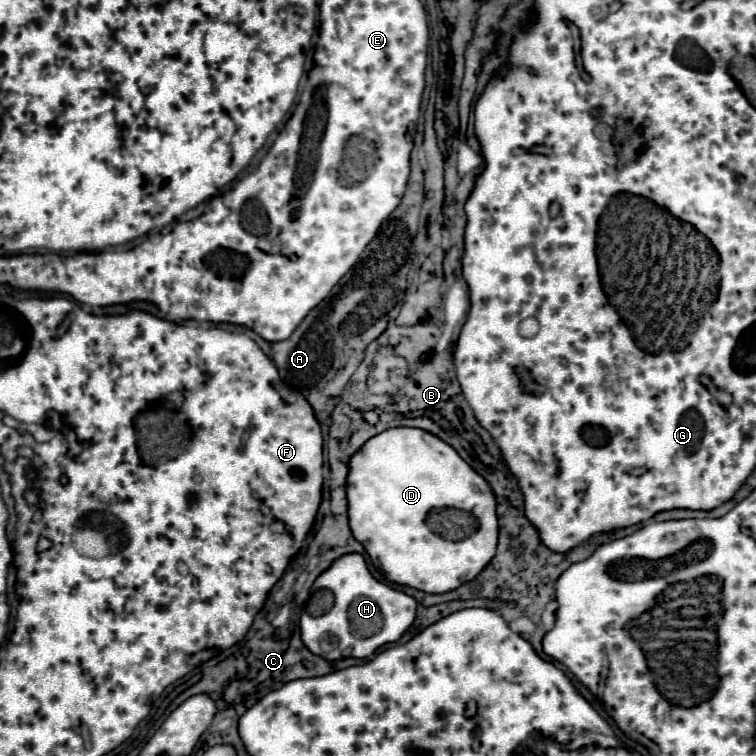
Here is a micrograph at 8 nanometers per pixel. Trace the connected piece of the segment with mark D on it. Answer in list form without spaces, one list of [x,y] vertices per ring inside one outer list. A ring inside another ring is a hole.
[[[392,427],[386,429],[374,437],[370,437],[350,459],[348,463],[348,479],[346,479],[346,499],[348,499],[348,521],[354,539],[366,549],[370,555],[370,561],[376,569],[380,569],[388,581],[398,585],[410,585],[414,589],[426,591],[426,593],[446,593],[456,587],[460,587],[466,581],[472,581],[484,565],[494,557],[496,553],[496,537],[498,537],[498,525],[496,525],[496,501],[492,501],[492,489],[488,489],[488,483],[442,439],[436,435],[416,429],[416,427]]]

